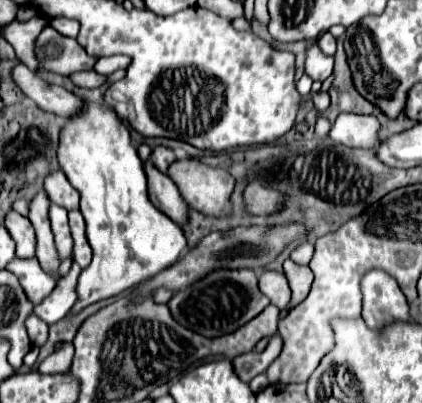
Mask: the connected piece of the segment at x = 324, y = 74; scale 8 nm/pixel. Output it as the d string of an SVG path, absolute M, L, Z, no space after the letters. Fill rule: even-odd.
M317 44L307 50L307 62L305 62L305 72L319 82L325 82L331 76L334 68L334 57L321 54L317 50Z

